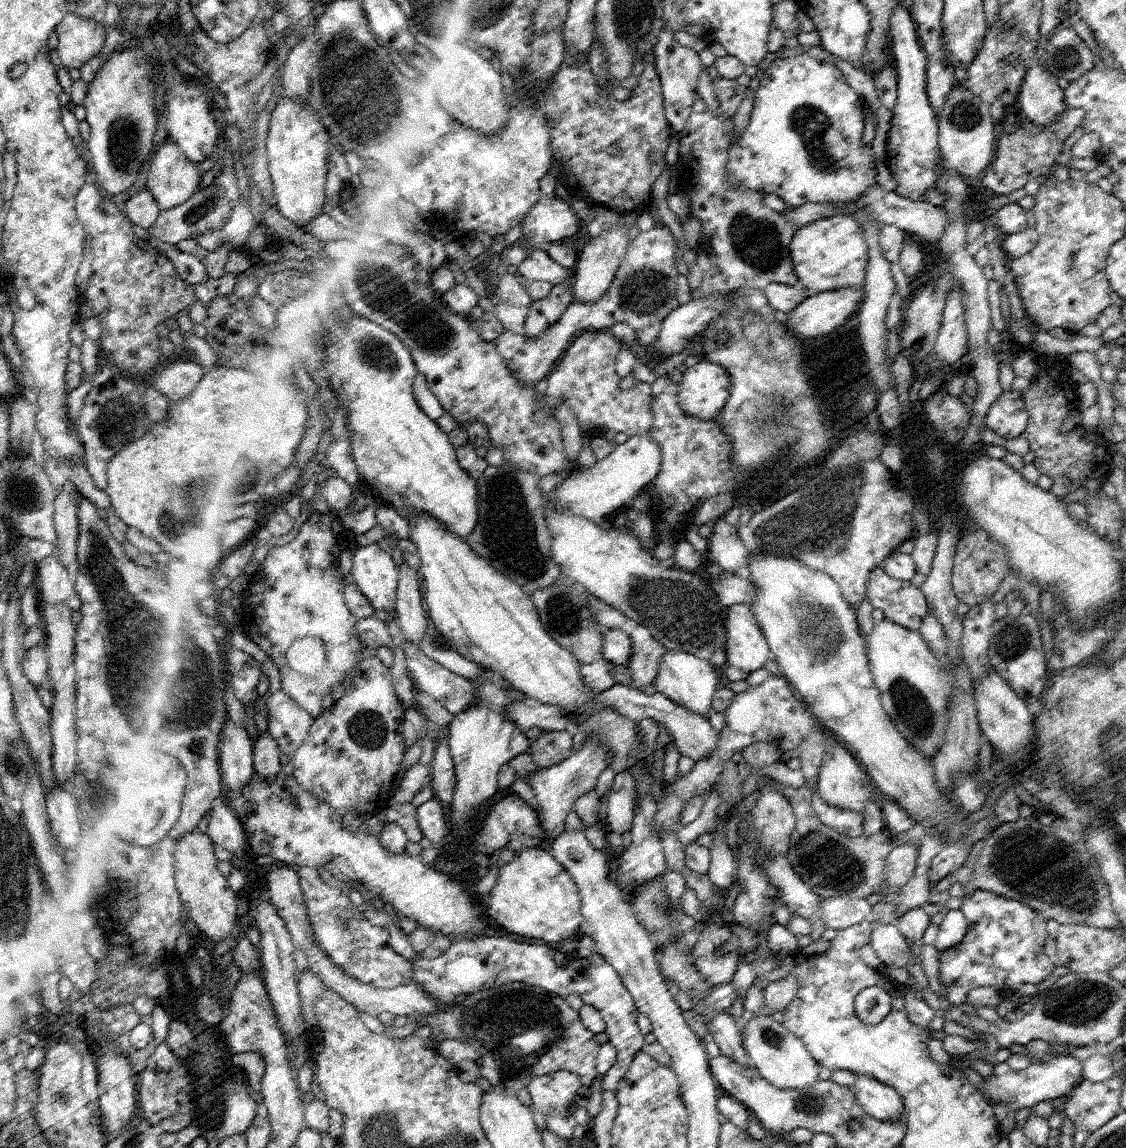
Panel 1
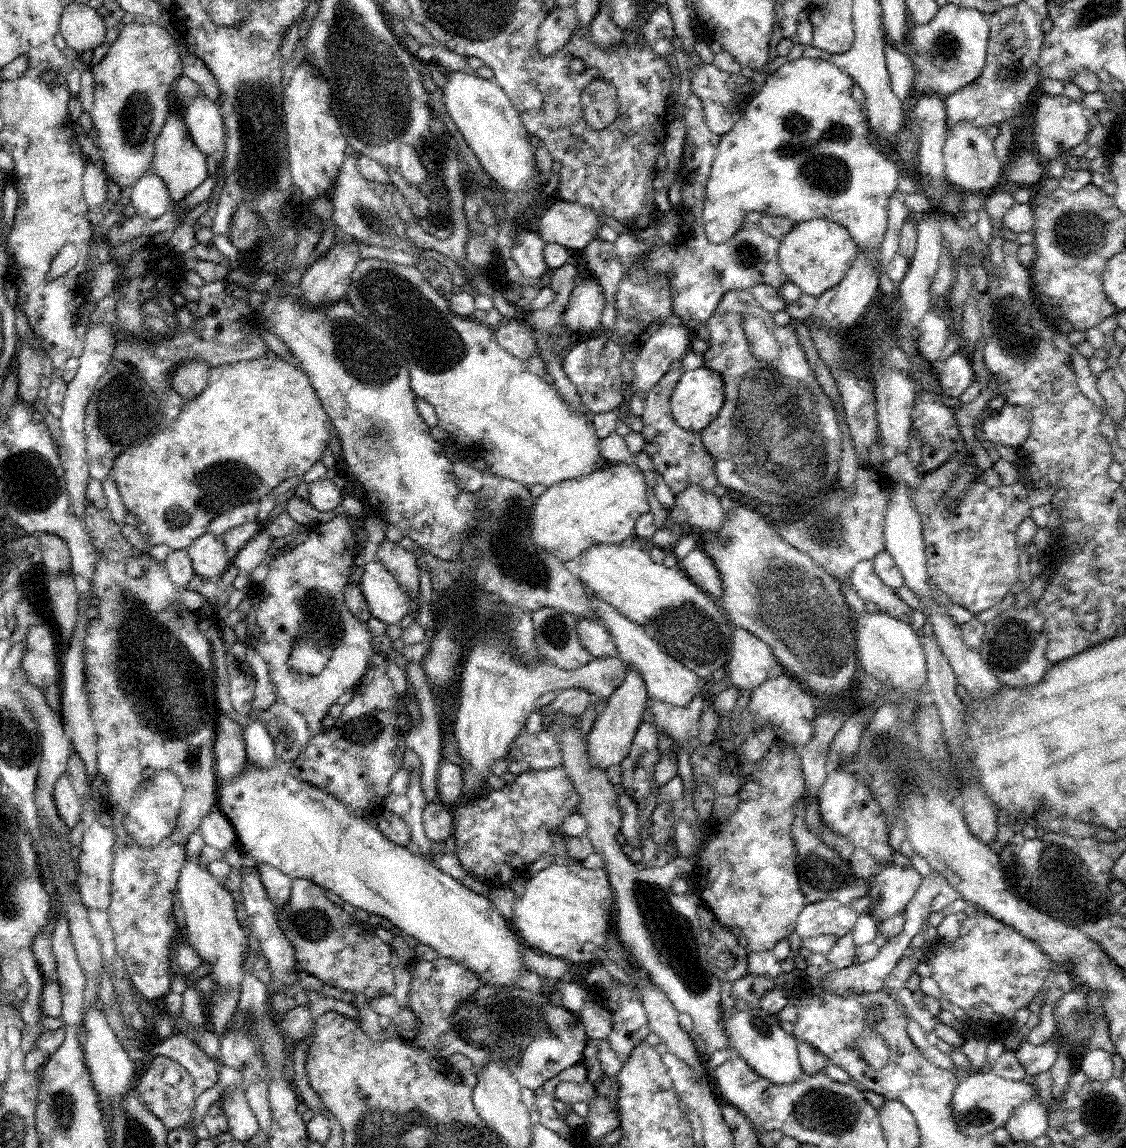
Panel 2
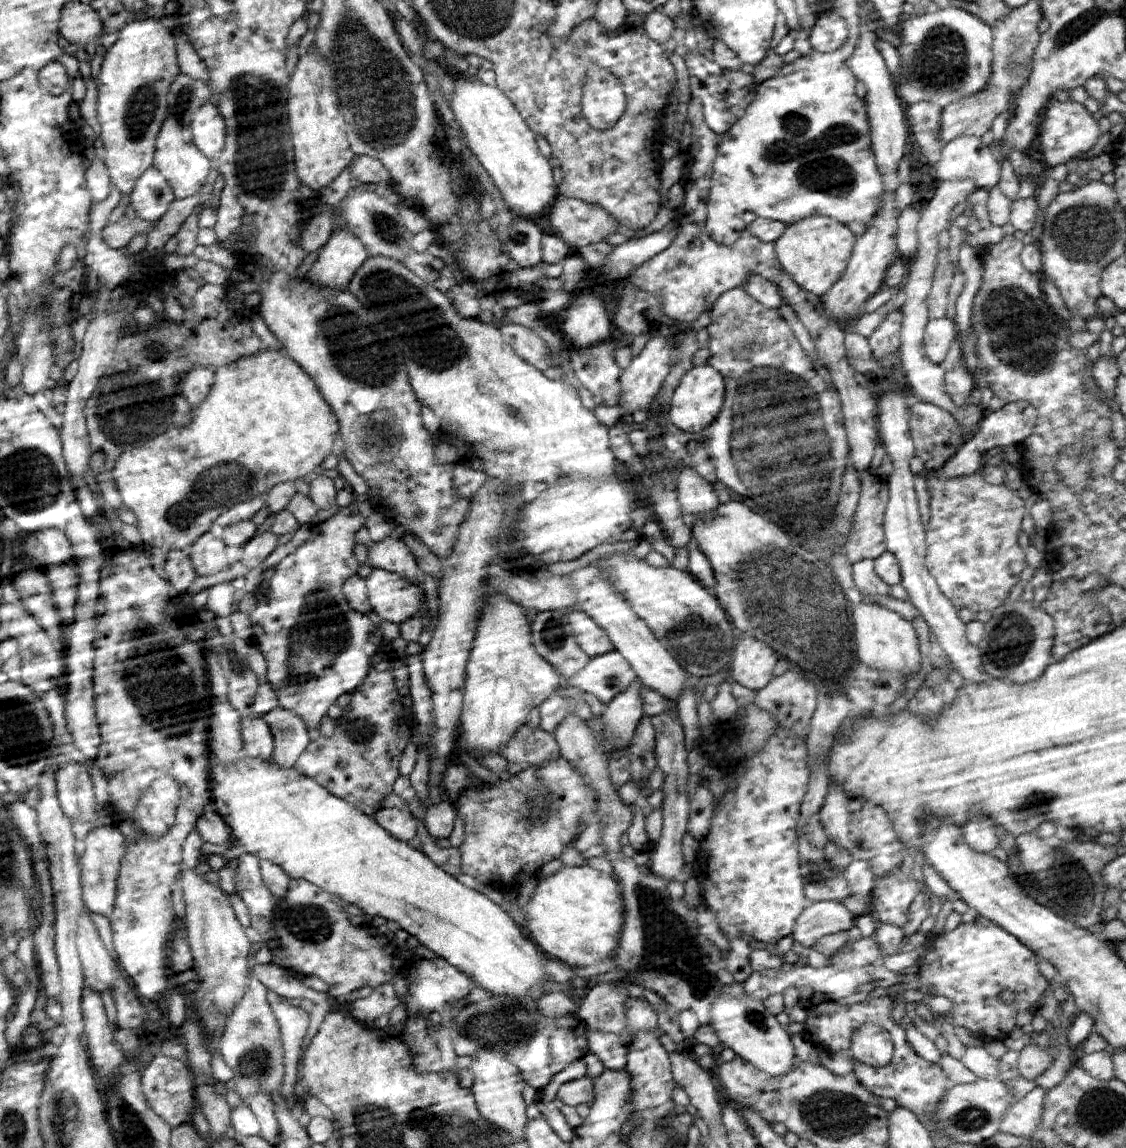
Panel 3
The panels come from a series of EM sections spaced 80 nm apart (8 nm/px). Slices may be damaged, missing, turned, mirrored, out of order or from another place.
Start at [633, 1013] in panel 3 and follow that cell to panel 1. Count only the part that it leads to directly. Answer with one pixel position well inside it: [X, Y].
[470, 966]

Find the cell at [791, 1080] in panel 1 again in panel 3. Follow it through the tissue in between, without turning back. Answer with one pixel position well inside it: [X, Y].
[744, 1024]

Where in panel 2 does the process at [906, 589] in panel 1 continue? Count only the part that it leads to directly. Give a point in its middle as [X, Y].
[869, 587]

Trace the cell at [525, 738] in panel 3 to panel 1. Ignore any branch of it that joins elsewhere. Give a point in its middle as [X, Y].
[551, 748]

